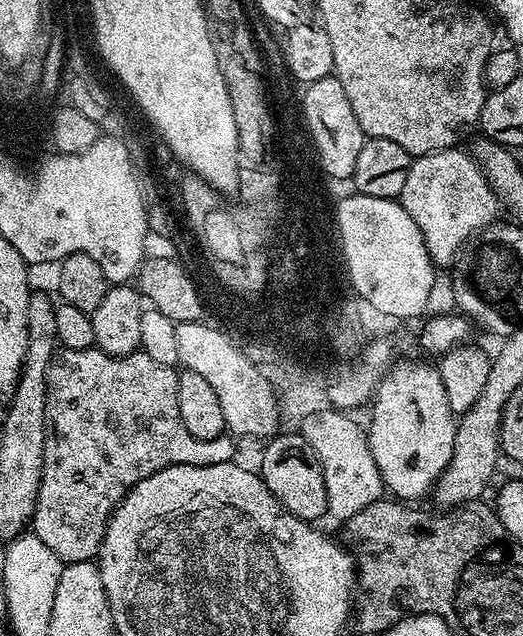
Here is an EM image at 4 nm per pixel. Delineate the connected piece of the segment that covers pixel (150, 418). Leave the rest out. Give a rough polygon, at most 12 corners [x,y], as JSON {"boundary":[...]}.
{"boundary":[[59,349],[46,377],[32,532],[97,559],[114,509],[169,466],[235,461],[196,440],[179,371]]}

